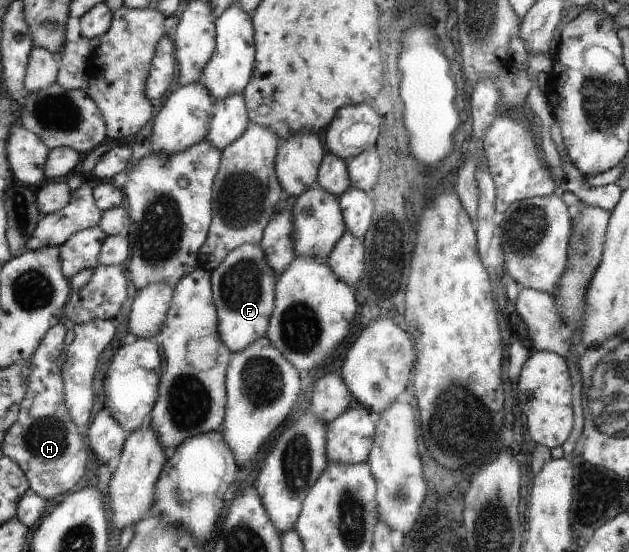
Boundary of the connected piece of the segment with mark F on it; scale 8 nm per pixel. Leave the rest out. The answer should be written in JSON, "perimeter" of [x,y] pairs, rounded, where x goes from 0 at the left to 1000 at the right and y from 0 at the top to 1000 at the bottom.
{"perimeter":[[[407,442],[383,444],[366,458],[345,487],[334,495],[334,511],[339,514],[340,547],[345,551],[348,571],[350,620],[361,627],[369,641],[380,641],[404,623],[410,612],[421,611],[428,601],[429,572],[437,554],[439,500],[423,473],[423,458]]]}

